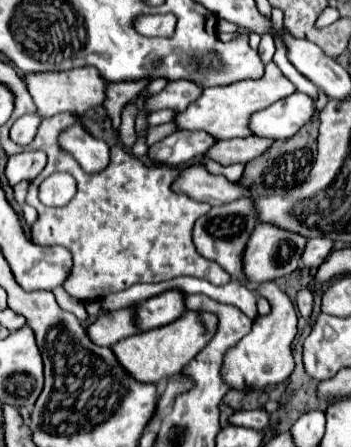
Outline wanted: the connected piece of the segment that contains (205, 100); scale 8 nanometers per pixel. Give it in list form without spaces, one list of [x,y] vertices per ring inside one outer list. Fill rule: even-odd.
[[[274,61],[266,65],[266,73],[260,79],[246,79],[238,81],[226,87],[208,87],[204,89],[202,97],[186,111],[180,111],[176,117],[176,123],[180,129],[190,129],[190,131],[206,131],[216,139],[234,139],[234,137],[250,137],[250,115],[254,111],[262,111],[270,107],[270,103],[276,103],[278,99],[286,99],[286,95],[292,95],[296,87],[282,75],[282,71],[276,67]]]

